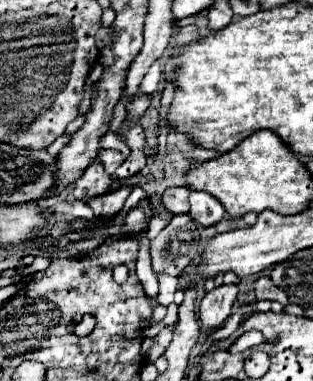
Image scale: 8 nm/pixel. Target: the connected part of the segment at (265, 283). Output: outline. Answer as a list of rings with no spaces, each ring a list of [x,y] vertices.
[[[259,278],[259,280],[255,282],[255,292],[257,292],[257,300],[271,300],[271,302],[277,300],[277,302],[281,302],[283,306],[287,304],[285,292],[283,292],[281,288],[277,288],[271,278]]]

